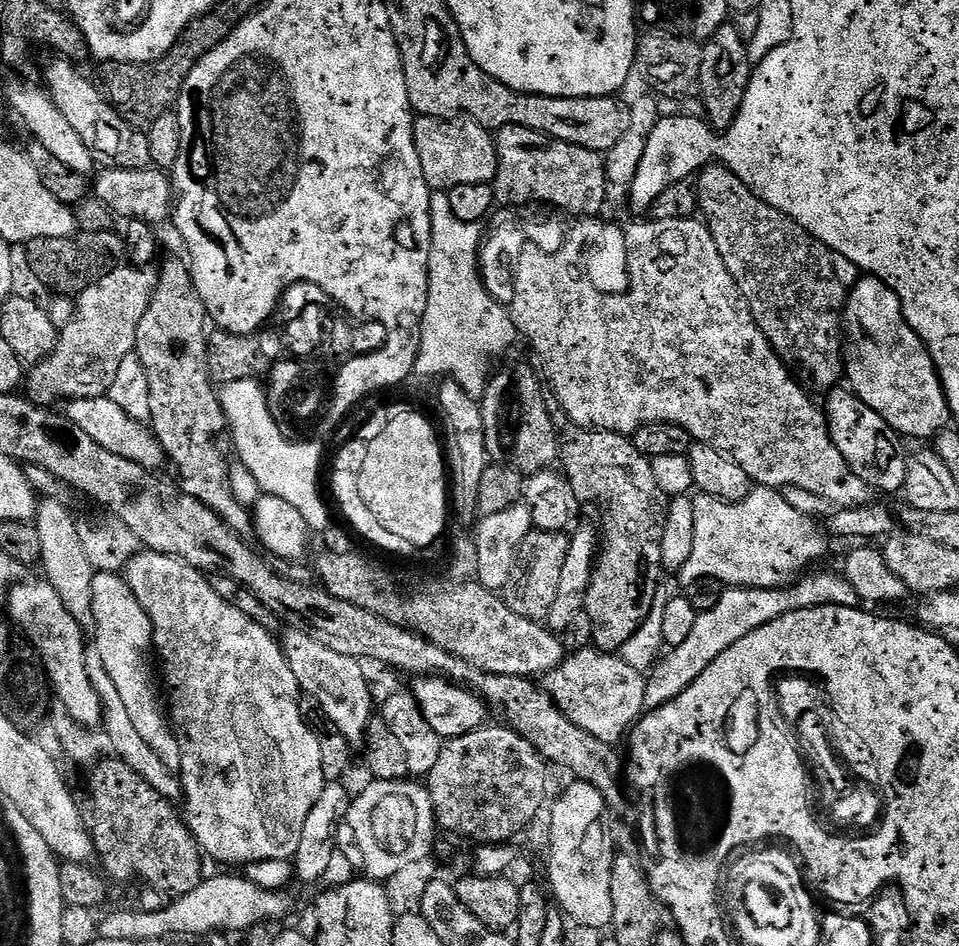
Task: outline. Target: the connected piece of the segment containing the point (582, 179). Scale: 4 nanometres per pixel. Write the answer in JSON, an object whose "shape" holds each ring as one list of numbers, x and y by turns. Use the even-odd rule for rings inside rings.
{"shape":[[501,128,495,136,496,156,500,159,500,165,496,168,494,192,499,203,501,200,504,204,528,204,531,200,537,200,560,212,580,212,576,214,596,212,603,206,605,185,602,183,602,160,597,153,587,152,577,144,554,140,543,132,531,132,529,128]]}

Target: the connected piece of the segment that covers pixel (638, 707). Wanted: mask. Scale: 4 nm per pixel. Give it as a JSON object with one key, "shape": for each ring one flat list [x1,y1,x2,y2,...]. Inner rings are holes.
{"shape":[[588,647,565,657,562,663,545,675,543,689,553,703,572,724,586,730,591,736,607,744,615,744,643,713,645,700,645,675,626,663,619,655,603,653]]}

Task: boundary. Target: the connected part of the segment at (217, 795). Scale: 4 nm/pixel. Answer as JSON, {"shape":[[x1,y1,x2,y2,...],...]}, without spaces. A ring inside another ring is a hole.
{"shape":[[147,550,133,557,126,567,128,589,133,592,134,598,148,615,153,626,151,647,154,652,156,650,156,656,160,659,159,675,164,675,162,688,166,693,166,716,175,733,178,746,181,747,181,768,178,777,184,808,188,811,188,816,186,815,188,831,191,832,201,853,207,859,209,856,210,859,217,860,220,864,247,866,266,862,268,859,288,860,291,852,294,852,297,847,298,833,303,828,304,820,310,810,308,792,304,792,304,764,308,764,308,740,304,740,304,732,309,729,309,725,300,717,300,708,296,705,297,693,292,685,292,671,284,657,283,647,277,641,276,644,272,641,271,634,262,625,255,624,250,617,243,616,234,605,227,604,204,580,207,579,190,565]]}

